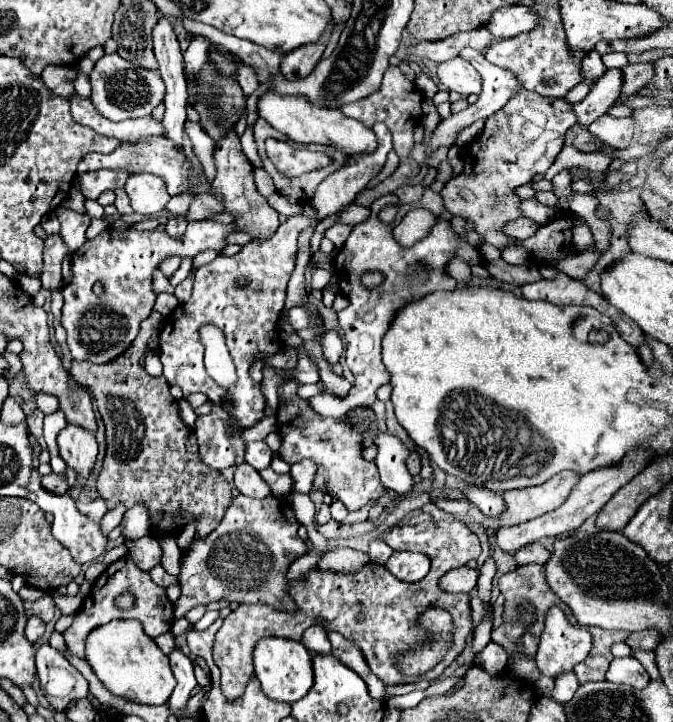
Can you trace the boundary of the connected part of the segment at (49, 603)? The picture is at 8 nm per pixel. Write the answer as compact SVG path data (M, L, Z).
M45 594L37 602L25 602L25 610L27 610L27 616L37 614L41 620L49 622L53 618L53 612L55 612L55 602L53 602L51 594Z

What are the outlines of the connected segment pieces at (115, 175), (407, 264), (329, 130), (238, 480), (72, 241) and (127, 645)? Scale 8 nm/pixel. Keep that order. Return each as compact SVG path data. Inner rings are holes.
M97 170L79 174L79 186L85 198L97 198L105 190L123 188L125 180L129 178L127 170Z
M427 186L421 200L411 202L411 204L399 204L399 214L393 220L393 224L383 224L377 218L379 210L385 204L399 204L399 200L397 200L395 194L387 194L387 196L379 198L377 202L373 202L371 204L371 216L365 222L353 226L345 246L337 252L335 262L333 262L337 282L339 282L343 294L349 298L349 304L351 304L349 308L339 312L339 326L343 328L343 334L347 338L345 356L347 356L347 366L351 368L351 372L355 376L355 386L349 390L349 394L344 398L333 397L327 391L309 398L309 404L321 416L341 418L355 406L371 406L377 400L377 388L389 382L389 374L387 374L387 370L381 362L381 338L383 338L385 330L389 328L393 314L407 300L417 300L417 298L423 298L429 292L437 292L437 290L453 290L455 280L449 278L449 274L445 274L449 258L461 256L469 264L475 264L479 260L477 250L471 244L461 242L451 232L451 224L445 222L445 220L439 220L431 228L429 236L423 238L423 242L417 242L413 248L403 248L393 240L391 232L397 226L397 222L405 216L405 212L409 212L413 208L427 208L435 214L445 212L445 204L443 204L441 194L435 192L431 186ZM365 272L381 272L383 274L383 284L379 284L373 290L367 290L361 284L361 276Z
M269 90L263 96L259 96L257 108L259 108L261 118L271 122L273 128L283 132L289 140L297 144L309 144L309 142L331 144L343 150L345 154L371 152L377 146L377 138L371 128L365 128L361 122L343 116L339 110L313 106L313 102L309 102L305 96L285 96L285 94L277 94L275 90Z
M243 462L235 468L235 486L241 494L245 494L249 498L265 498L271 494L269 484L247 462Z
M59 206L55 210L59 222L61 222L61 232L59 236L63 238L63 242L67 244L69 252L75 254L85 242L87 242L87 226L91 222L91 218L87 214L77 214L73 210L69 210L67 206Z
M113 620L89 632L85 640L85 660L103 682L103 686L121 698L137 704L165 704L175 688L169 658L149 638L137 620Z

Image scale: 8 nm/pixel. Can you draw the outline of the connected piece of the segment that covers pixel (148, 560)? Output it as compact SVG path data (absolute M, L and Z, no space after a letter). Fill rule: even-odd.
M143 536L143 538L135 540L131 552L133 552L135 564L145 572L149 572L153 566L161 564L163 550L159 548L159 544L153 544L153 536Z

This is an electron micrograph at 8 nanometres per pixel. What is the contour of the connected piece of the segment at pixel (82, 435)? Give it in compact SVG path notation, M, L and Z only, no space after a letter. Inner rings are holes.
M67 422L67 426L57 434L57 446L61 458L67 466L75 468L83 484L97 458L95 434L89 434L89 430L79 430L79 426L71 426L71 422Z

